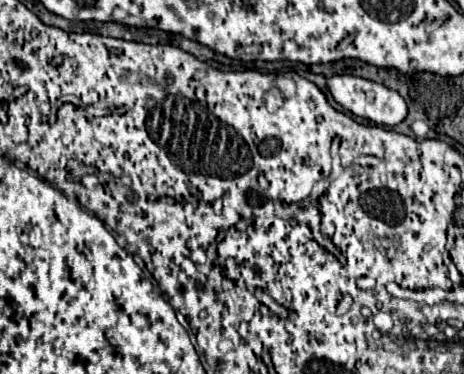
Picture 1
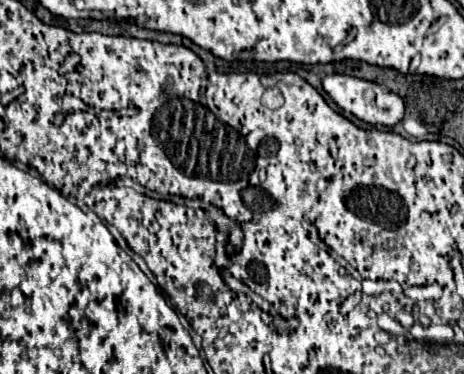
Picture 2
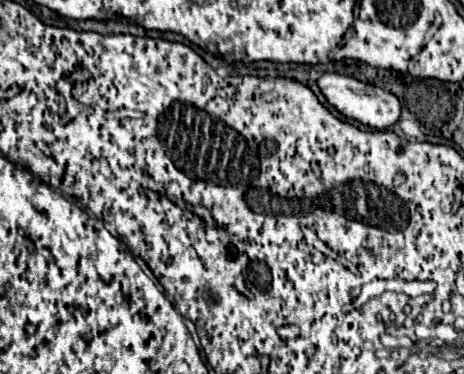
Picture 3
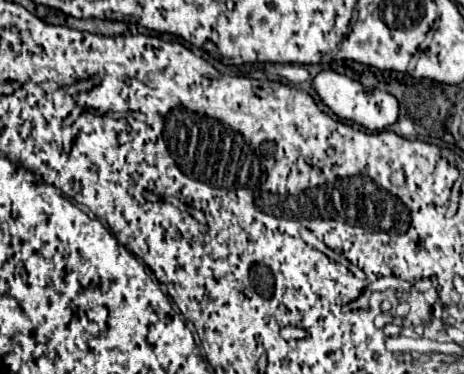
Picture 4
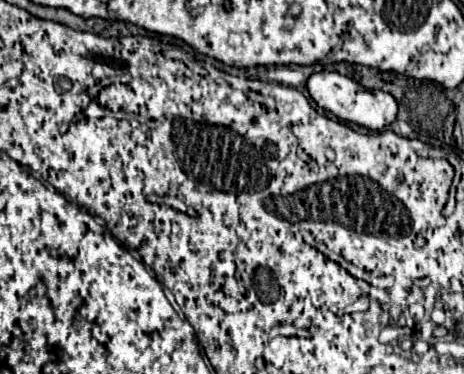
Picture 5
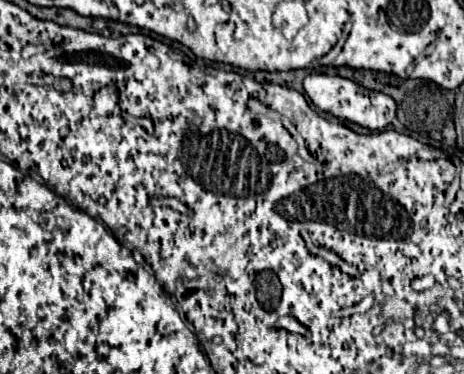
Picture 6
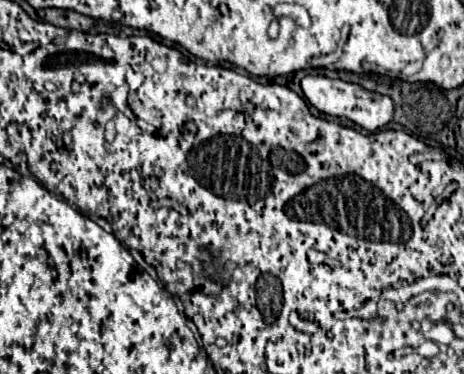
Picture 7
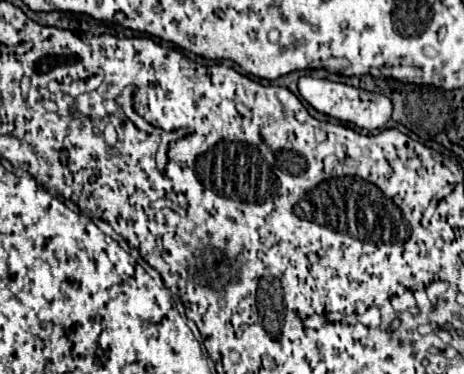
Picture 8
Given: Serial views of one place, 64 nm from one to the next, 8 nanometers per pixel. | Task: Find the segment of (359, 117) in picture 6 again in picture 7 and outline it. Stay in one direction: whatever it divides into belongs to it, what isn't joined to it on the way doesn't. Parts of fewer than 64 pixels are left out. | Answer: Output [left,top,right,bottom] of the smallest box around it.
[300,76,394,132]

